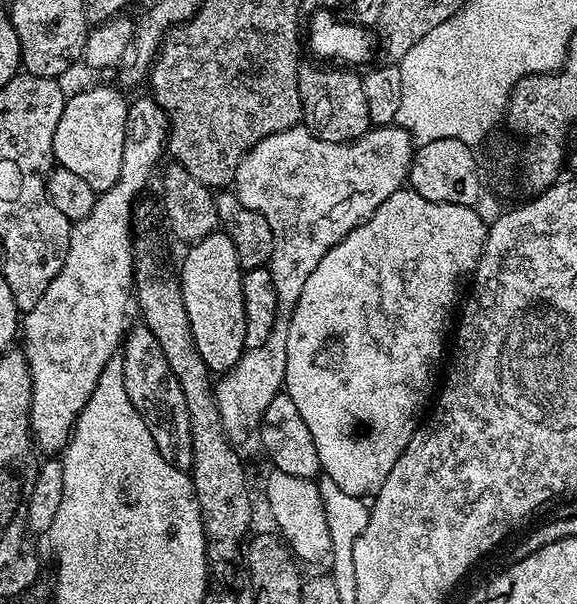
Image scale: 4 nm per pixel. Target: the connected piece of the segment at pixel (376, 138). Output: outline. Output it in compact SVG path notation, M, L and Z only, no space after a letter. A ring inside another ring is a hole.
M299 126L273 132L265 136L256 146L246 152L246 157L234 175L232 191L248 206L248 210L256 210L268 218L268 226L272 226L274 249L269 262L272 274L272 286L276 286L279 316L274 323L272 334L264 346L247 348L243 352L238 365L221 377L222 381L214 384L216 406L220 410L220 422L224 422L226 438L235 446L242 443L250 435L257 433L262 426L264 410L268 410L272 398L276 398L286 383L286 367L288 366L288 330L289 314L294 310L294 303L304 294L304 282L308 282L308 274L320 266L320 258L332 250L352 229L358 228L373 212L380 202L392 198L407 183L410 175L410 163L414 157L416 145L410 133L397 126L374 126L364 133L359 140L351 144L329 144L314 135L309 128Z

